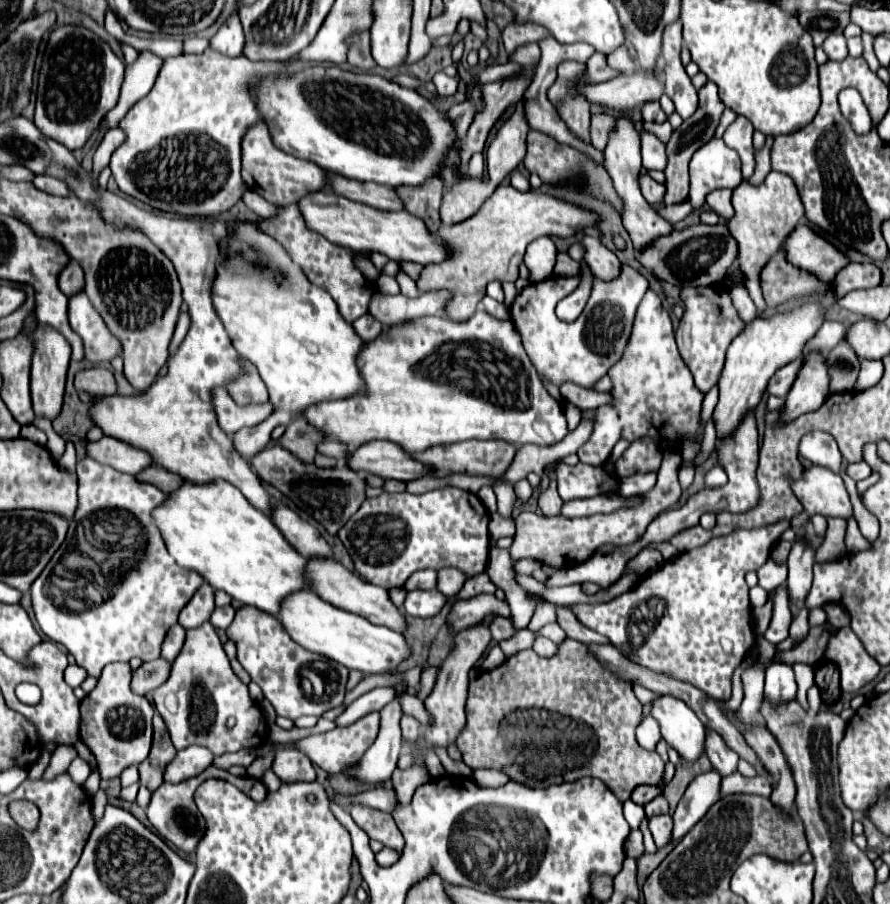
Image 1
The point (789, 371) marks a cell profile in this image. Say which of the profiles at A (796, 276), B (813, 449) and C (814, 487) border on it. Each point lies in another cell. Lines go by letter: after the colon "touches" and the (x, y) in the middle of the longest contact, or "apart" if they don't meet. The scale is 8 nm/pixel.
A: apart
B: apart
C: apart

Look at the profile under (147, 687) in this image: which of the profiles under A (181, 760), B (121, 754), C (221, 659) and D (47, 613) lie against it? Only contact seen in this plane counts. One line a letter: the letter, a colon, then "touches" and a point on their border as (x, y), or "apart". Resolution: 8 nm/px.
A: apart
B: touches (132, 689)
C: touches (164, 680)
D: touches (151, 659)

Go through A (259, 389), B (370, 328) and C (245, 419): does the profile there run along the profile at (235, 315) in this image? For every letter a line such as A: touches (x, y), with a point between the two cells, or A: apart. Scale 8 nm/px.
A: touches (261, 378)
B: touches (359, 334)
C: touches (257, 423)

